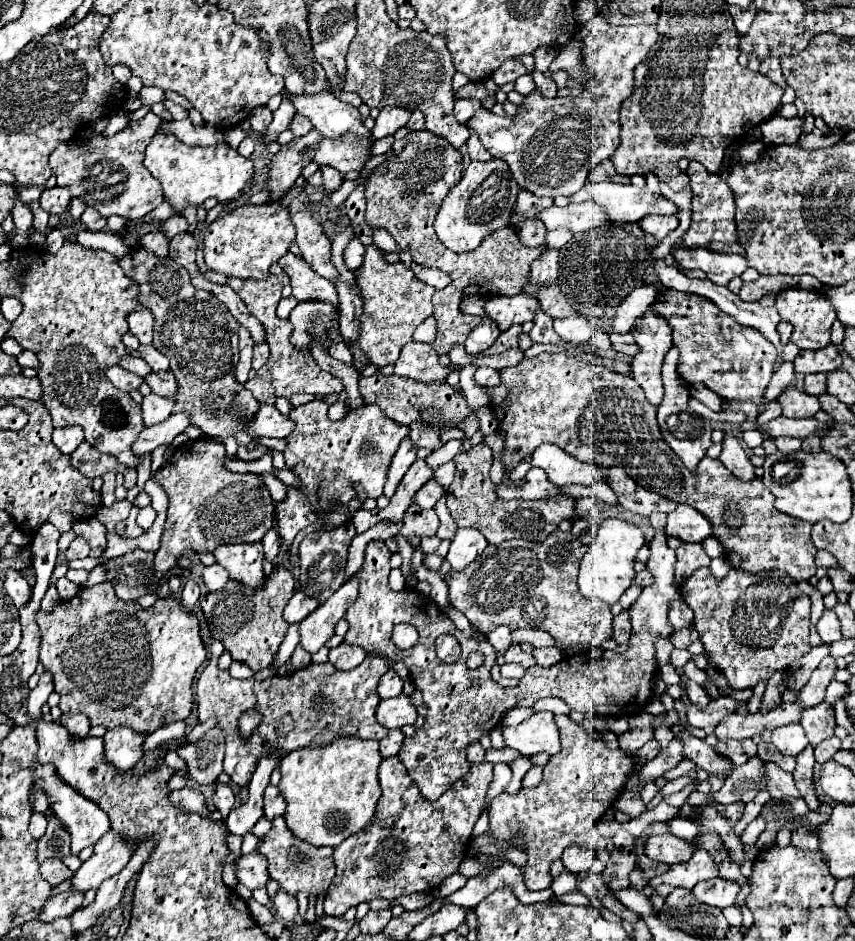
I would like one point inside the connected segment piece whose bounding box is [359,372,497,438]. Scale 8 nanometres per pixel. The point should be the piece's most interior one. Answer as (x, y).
(405, 401)

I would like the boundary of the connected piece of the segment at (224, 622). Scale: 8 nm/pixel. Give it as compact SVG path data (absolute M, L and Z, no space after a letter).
M275 568L271 576L265 578L265 586L259 590L245 588L235 580L229 580L221 592L207 594L201 598L199 606L207 618L209 632L217 638L233 656L233 660L245 662L253 672L271 666L279 644L285 638L289 624L281 618L287 600L295 594L295 576L287 568Z

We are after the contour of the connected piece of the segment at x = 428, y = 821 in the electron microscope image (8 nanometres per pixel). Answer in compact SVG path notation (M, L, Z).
M397 756L383 758L379 782L383 796L377 802L369 826L335 848L337 874L327 890L325 914L343 916L351 906L373 898L395 900L403 894L429 892L455 874L477 818L487 806L487 790L493 780L493 764L471 764L469 772L439 800L425 800Z

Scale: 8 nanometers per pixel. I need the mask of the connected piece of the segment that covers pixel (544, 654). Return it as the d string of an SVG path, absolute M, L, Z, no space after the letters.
M547 646L547 648L535 648L535 650L533 650L533 658L535 658L537 666L547 668L547 666L557 664L563 656L561 656L561 650L559 650L559 648Z

